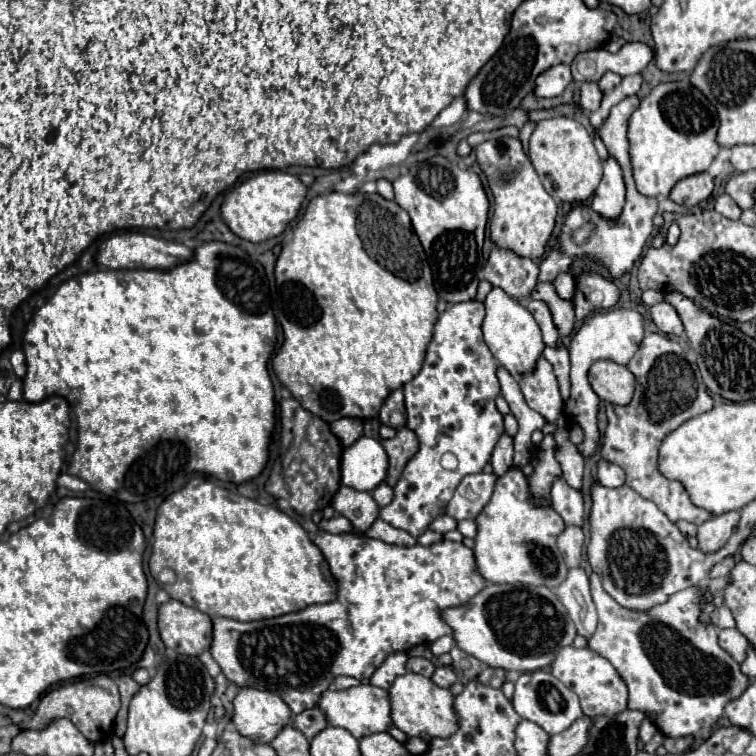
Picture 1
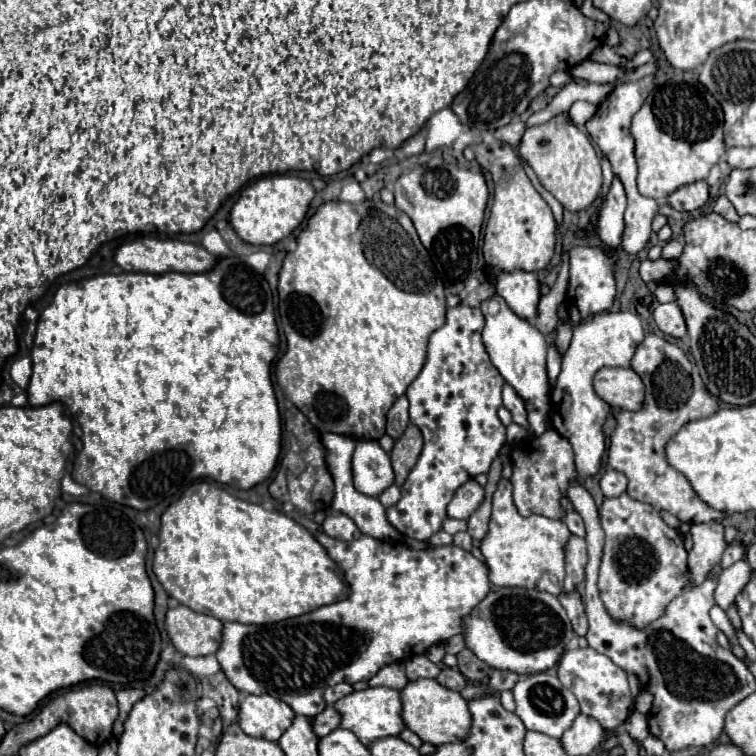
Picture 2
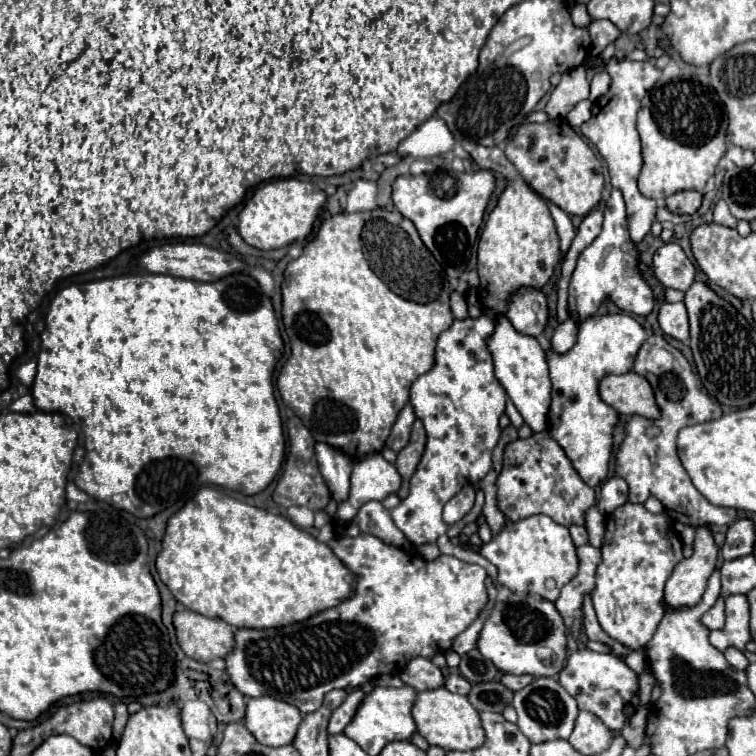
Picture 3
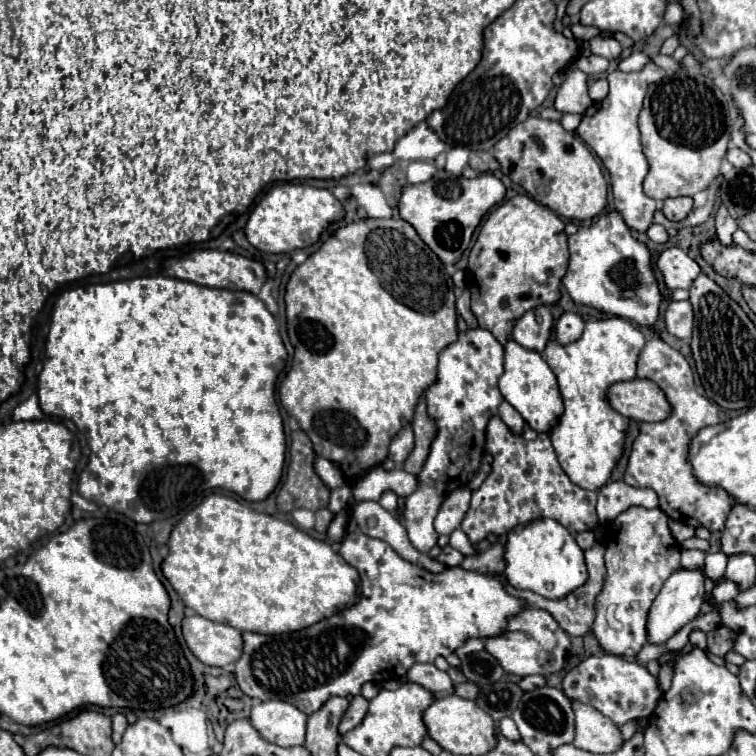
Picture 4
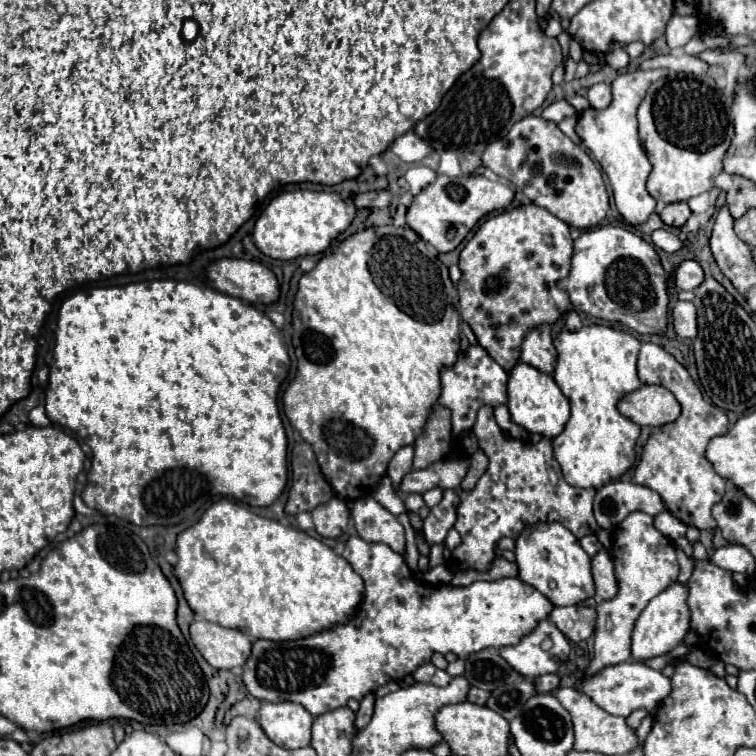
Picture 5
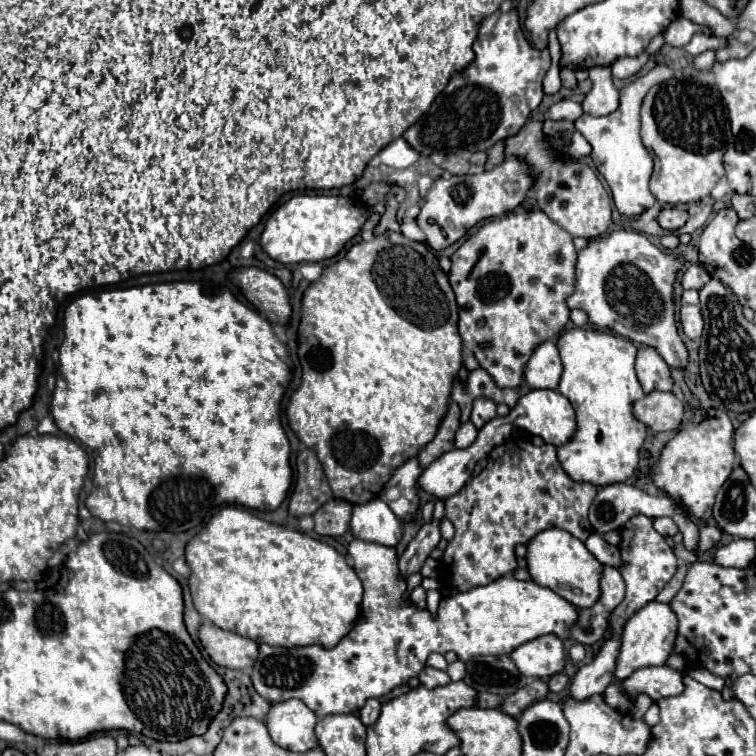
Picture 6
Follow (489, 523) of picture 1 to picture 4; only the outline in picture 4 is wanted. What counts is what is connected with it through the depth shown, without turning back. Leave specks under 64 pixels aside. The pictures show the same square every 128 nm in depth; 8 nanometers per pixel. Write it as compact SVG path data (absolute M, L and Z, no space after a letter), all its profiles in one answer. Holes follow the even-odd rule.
M532 520L526 526L518 526L508 532L504 544L506 580L520 590L532 590L544 598L564 598L568 592L588 580L582 548L576 544L568 528L556 520ZM454 530L454 532L450 534L450 546L456 548L456 550L460 550L464 556L478 552L478 550L474 548L474 544L466 538L466 534L462 532L462 530Z

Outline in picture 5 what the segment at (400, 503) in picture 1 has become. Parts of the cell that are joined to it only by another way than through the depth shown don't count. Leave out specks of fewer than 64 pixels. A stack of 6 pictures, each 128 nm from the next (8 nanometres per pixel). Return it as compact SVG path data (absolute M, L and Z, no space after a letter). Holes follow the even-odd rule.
M480 344L468 346L468 350L460 350L458 360L452 366L442 368L442 394L440 394L438 402L444 408L448 408L452 414L452 448L450 448L448 456L454 456L454 458L466 456L462 438L472 432L476 414L482 406L506 404L506 400L508 400L506 380L508 380L508 372L496 360L492 360L488 350L484 350ZM408 494L408 496L404 496L404 506L406 506L406 510L418 514L422 520L424 520L424 518L428 516L428 512L430 512L430 508L426 506L426 502L424 502L424 498L422 498L420 494Z

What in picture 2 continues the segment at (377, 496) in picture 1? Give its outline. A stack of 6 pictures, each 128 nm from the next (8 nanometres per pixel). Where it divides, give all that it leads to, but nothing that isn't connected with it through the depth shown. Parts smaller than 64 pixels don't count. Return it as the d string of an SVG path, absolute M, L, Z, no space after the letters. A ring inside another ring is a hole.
M390 486L390 488L386 488L380 496L378 496L378 500L388 508L388 506L392 506L392 504L396 504L396 500L400 500L400 490L398 490L398 486Z

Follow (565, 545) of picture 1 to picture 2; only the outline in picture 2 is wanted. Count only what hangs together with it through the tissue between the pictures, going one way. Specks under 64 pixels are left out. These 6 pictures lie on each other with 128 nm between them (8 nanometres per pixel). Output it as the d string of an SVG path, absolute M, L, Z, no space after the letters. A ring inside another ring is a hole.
M570 536L568 544L564 546L566 552L566 580L564 580L564 588L576 588L582 580L584 580L584 568L586 568L586 542L584 538L578 536Z

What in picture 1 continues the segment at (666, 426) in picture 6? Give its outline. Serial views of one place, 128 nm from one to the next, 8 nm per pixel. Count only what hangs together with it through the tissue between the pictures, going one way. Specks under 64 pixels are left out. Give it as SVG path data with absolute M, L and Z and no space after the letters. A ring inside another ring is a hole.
M596 360L590 368L588 378L592 390L600 396L600 400L610 404L628 404L636 386L632 372L612 360Z

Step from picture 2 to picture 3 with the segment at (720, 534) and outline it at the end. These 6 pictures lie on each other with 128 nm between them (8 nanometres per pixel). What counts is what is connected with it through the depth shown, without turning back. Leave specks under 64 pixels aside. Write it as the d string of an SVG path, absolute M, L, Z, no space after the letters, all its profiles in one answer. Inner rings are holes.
M700 526L696 528L694 538L694 554L690 558L684 558L672 572L668 584L666 584L666 596L664 602L672 608L682 606L694 606L700 602L706 582L710 574L716 570L718 564L718 544L714 542L714 536L710 528Z

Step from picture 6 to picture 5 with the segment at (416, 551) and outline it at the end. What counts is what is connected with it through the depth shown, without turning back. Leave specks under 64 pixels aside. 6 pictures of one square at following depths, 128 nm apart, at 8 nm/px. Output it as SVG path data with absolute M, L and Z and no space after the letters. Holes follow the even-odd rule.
M444 490L442 502L430 510L428 518L424 520L424 538L430 546L444 542L446 534L454 528L456 518L458 518L458 512L456 512L458 504L460 504L458 492L456 490Z

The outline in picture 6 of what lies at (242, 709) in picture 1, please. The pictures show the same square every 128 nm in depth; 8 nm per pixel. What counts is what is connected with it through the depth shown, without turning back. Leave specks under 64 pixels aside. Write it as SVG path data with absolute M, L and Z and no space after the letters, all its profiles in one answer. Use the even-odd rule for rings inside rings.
M286 700L272 704L266 714L266 726L270 738L286 750L306 752L316 748L316 714L302 700Z

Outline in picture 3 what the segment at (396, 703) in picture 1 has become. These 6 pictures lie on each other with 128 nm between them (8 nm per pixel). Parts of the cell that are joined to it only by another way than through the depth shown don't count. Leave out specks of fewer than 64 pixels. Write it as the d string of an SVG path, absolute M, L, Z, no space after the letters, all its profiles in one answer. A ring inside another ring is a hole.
M444 686L436 690L418 692L412 708L412 718L416 722L416 732L424 736L428 744L440 746L444 750L472 750L484 742L484 730L480 724L478 710L468 702L466 696L454 694Z

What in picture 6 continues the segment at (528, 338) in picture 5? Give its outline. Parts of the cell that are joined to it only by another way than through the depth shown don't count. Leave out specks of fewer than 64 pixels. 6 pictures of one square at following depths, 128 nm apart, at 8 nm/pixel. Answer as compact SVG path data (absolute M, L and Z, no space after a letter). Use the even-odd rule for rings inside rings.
M552 340L540 342L536 346L534 354L530 356L526 368L524 368L528 388L532 388L532 390L536 390L536 388L556 390L560 374L562 374L562 362L560 362L556 344Z

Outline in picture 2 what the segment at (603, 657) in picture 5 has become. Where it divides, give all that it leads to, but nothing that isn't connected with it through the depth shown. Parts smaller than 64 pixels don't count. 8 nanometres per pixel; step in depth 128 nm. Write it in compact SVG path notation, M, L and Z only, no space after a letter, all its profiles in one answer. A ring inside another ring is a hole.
M626 492L616 498L604 498L600 522L606 534L598 578L600 598L614 620L644 628L644 624L660 618L666 604L692 582L684 540L674 528L666 526L658 510L630 498Z

